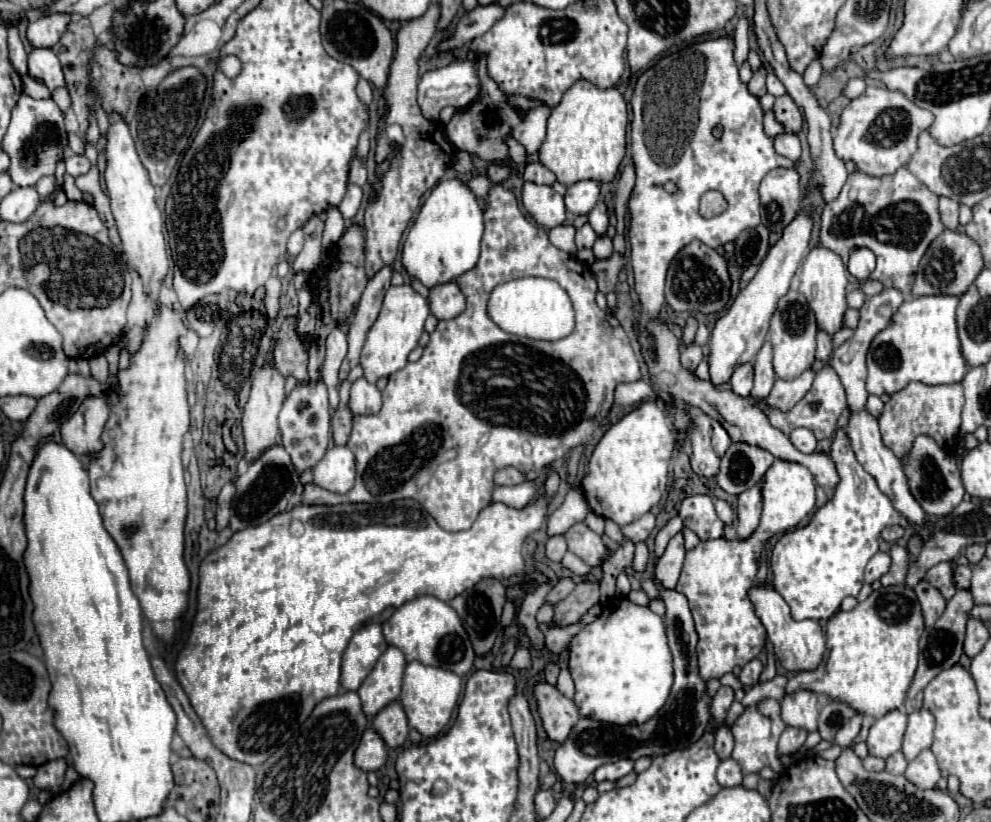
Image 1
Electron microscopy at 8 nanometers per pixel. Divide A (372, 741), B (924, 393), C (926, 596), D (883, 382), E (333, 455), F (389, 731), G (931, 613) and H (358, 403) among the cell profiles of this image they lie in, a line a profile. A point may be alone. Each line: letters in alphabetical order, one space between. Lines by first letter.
A
B
C G
D
E
F
H

